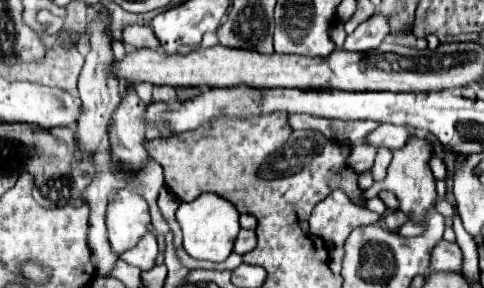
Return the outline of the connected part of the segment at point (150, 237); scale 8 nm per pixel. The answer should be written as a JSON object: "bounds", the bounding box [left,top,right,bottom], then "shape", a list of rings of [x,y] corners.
{"bounds":[121,233,157,271],"shape":[[[147,233],[131,251],[125,251],[121,259],[133,267],[139,267],[141,271],[149,271],[155,267],[157,257],[157,239],[153,233]]]}

